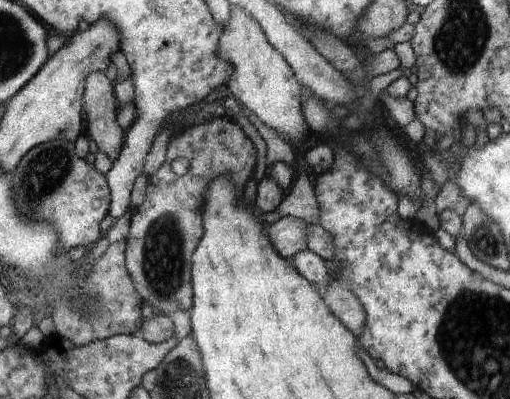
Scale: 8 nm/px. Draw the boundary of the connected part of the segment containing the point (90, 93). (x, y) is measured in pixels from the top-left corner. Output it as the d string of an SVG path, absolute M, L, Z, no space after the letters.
M92 72L85 81L84 111L88 121L88 133L102 151L115 162L125 144L125 129L116 122L114 82L105 73Z

